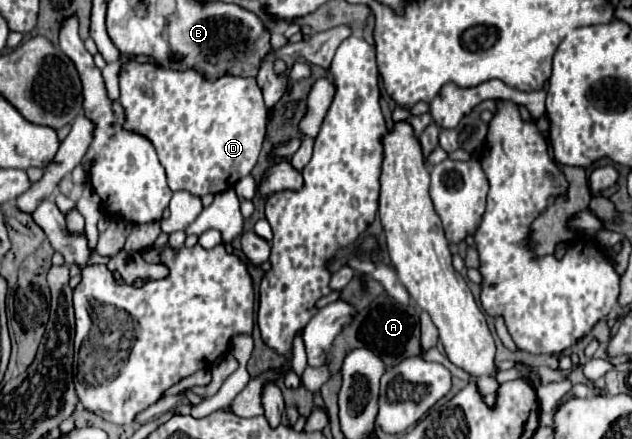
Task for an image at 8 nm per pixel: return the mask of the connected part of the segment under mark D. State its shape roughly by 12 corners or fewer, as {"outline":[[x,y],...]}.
{"outline":[[127,62],[123,128],[173,192],[233,188],[261,152],[255,78]]}

